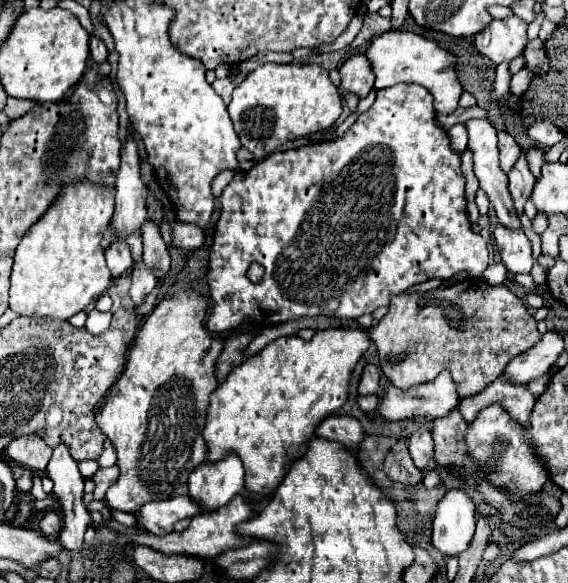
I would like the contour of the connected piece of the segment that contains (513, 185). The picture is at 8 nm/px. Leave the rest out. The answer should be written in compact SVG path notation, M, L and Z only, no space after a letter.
M524 153L516 161L516 165L510 169L508 179L510 179L508 187L510 187L512 199L514 199L514 207L516 207L518 215L522 215L524 213L524 203L530 197L532 187L534 187L534 175L530 173L530 167L526 165L526 155Z

